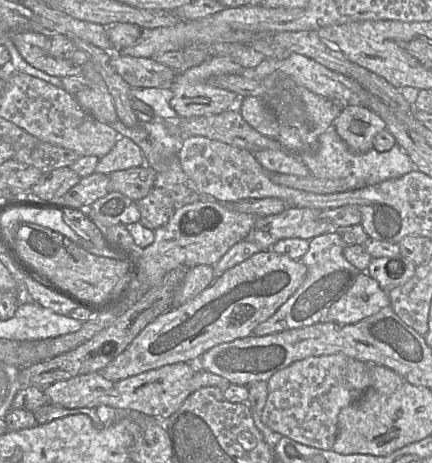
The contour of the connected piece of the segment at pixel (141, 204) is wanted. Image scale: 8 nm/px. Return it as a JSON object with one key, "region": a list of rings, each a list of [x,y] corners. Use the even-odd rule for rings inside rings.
{"region":[[[157,186],[136,203],[141,214],[139,222],[151,230],[165,225],[177,209],[170,195]]]}

